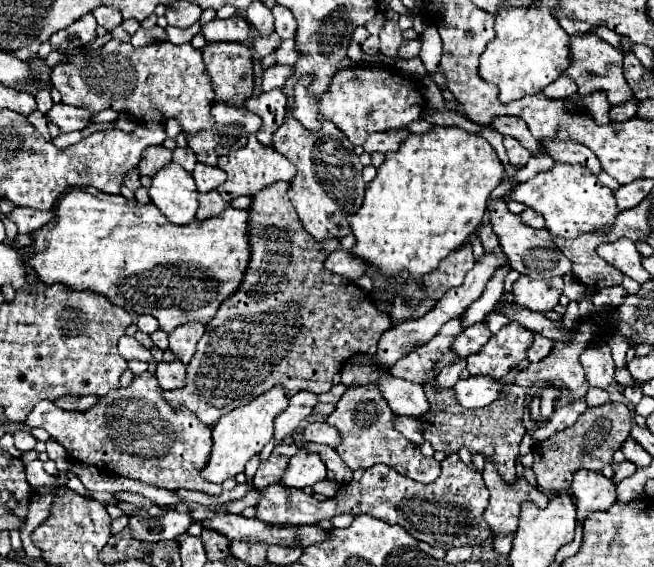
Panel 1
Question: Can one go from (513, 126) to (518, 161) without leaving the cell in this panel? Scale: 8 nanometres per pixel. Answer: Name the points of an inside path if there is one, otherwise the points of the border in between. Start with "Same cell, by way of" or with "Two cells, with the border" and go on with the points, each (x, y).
Two cells, with the border (504, 136), (510, 136), (514, 137), (514, 139), (517, 139), (533, 156)

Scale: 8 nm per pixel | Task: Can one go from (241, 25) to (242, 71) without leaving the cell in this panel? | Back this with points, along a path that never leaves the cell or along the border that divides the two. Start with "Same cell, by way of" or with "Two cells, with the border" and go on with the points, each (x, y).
Two cells, with the border (207, 42), (213, 43), (224, 41), (239, 41), (240, 43), (246, 43)

